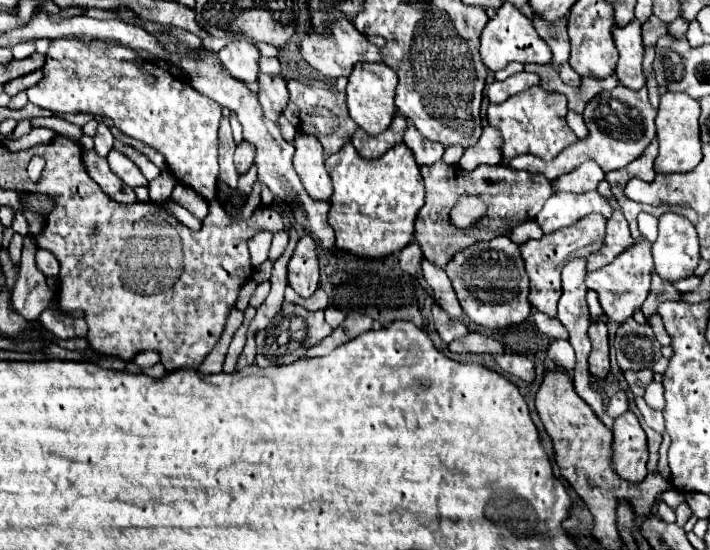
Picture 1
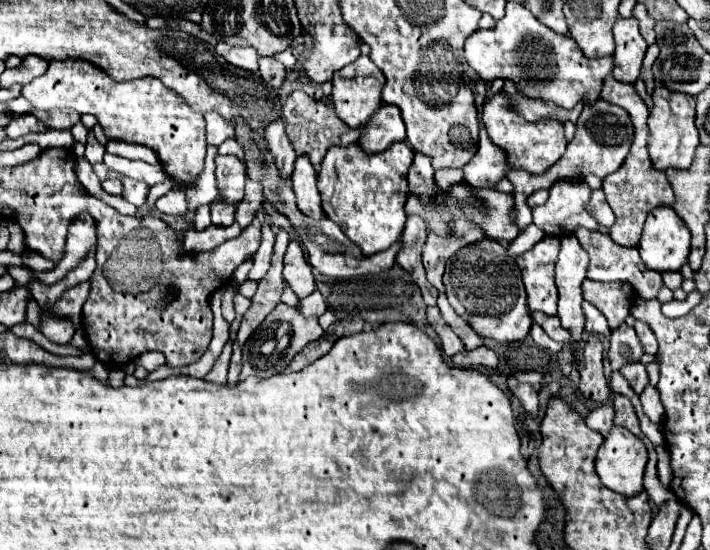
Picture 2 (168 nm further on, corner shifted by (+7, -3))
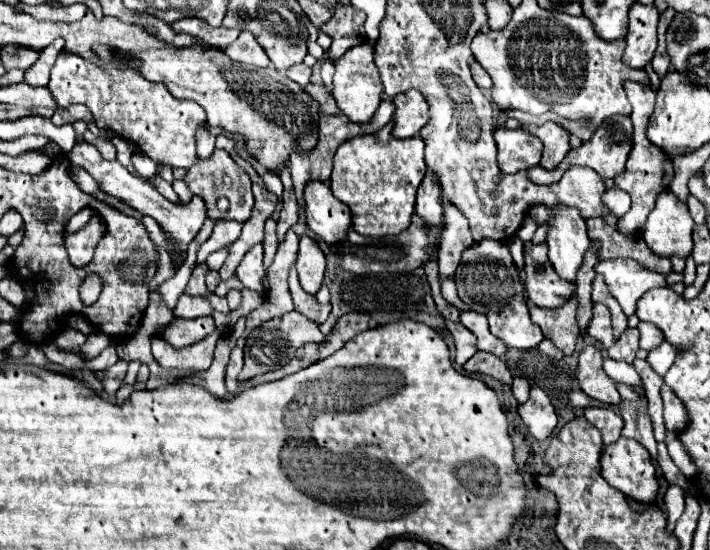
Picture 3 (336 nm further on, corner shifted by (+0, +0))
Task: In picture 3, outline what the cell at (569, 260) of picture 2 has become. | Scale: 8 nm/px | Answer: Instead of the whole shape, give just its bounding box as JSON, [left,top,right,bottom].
[530,202,590,282]

